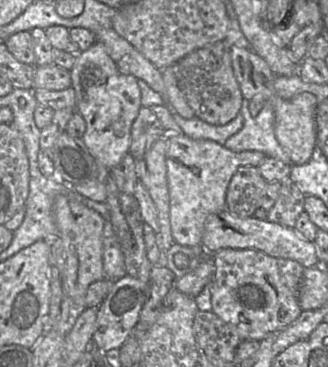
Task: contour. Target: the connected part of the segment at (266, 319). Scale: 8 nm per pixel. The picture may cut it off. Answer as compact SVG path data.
M232 248L221 249L211 256L215 263L215 273L210 282L212 311L224 322L233 325L242 341L261 341L268 334L290 325L302 313L298 292L291 291L283 283L277 258L255 249Z

